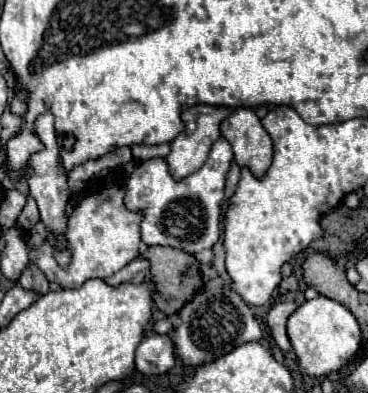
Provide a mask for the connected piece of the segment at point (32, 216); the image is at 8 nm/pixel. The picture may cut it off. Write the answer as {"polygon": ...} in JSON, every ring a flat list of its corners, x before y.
{"polygon":[[27,197,27,203,25,203,25,207,23,207,23,211,21,211,19,219,17,219,17,225,19,225,21,229,27,231,27,229,31,229,37,221,39,221,39,209,37,209,37,203,35,203,33,197]]}

